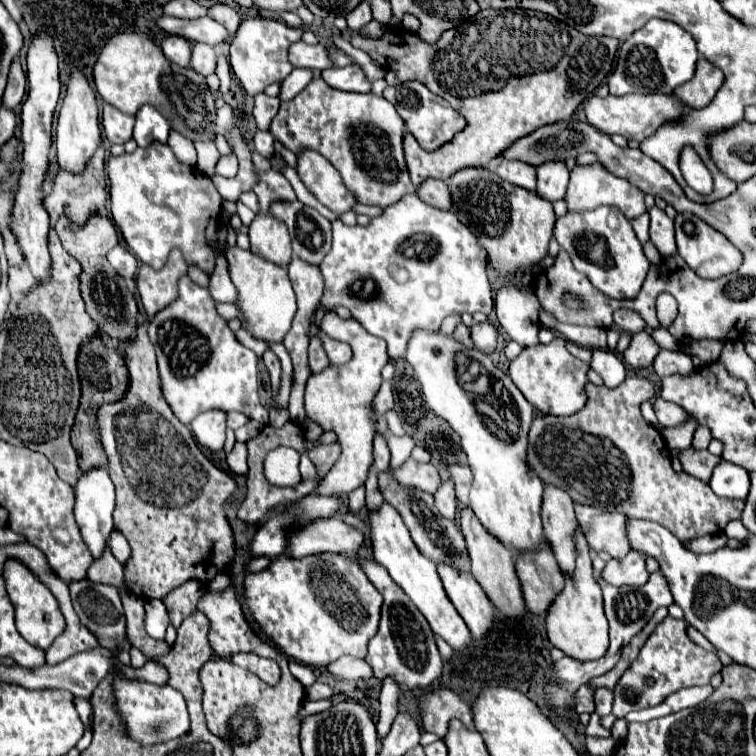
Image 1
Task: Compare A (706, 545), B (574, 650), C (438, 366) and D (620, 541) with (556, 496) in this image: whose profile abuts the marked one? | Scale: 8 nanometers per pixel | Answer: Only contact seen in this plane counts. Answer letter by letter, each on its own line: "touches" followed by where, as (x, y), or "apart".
A: apart
B: touches (574, 551)
C: touches (540, 513)
D: touches (575, 513)

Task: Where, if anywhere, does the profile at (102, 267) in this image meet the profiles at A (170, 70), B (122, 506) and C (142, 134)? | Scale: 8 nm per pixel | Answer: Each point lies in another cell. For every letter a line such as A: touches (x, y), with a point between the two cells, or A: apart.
A: apart
B: touches (133, 335)
C: apart

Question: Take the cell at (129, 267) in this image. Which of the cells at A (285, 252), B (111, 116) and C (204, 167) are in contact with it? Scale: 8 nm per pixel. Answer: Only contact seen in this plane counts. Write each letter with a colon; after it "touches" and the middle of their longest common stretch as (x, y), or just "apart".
A: apart
B: apart
C: apart

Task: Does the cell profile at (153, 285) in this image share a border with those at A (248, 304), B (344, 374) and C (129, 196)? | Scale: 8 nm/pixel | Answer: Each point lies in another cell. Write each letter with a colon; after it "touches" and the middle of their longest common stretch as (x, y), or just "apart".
A: apart
B: apart
C: touches (166, 260)

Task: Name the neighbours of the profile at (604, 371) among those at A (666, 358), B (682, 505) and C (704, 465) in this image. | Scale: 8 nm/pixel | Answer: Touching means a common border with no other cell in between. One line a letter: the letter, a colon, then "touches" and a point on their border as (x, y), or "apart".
A: apart
B: touches (618, 384)
C: apart

